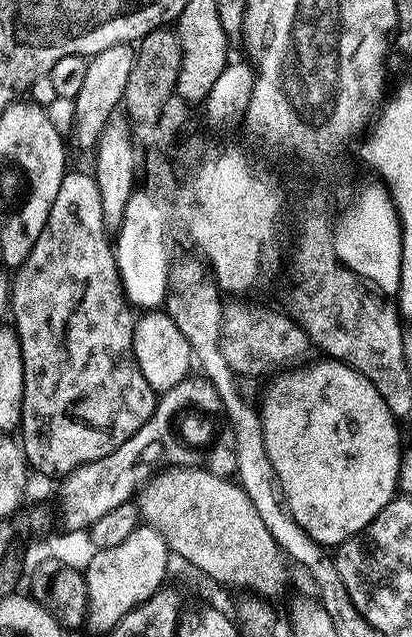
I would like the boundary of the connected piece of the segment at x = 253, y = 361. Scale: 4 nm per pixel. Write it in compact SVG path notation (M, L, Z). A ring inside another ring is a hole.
M237 305L224 310L221 325L221 351L234 373L245 377L257 377L276 365L292 366L305 352L311 349L311 340L305 330L280 311L267 309L244 309Z

